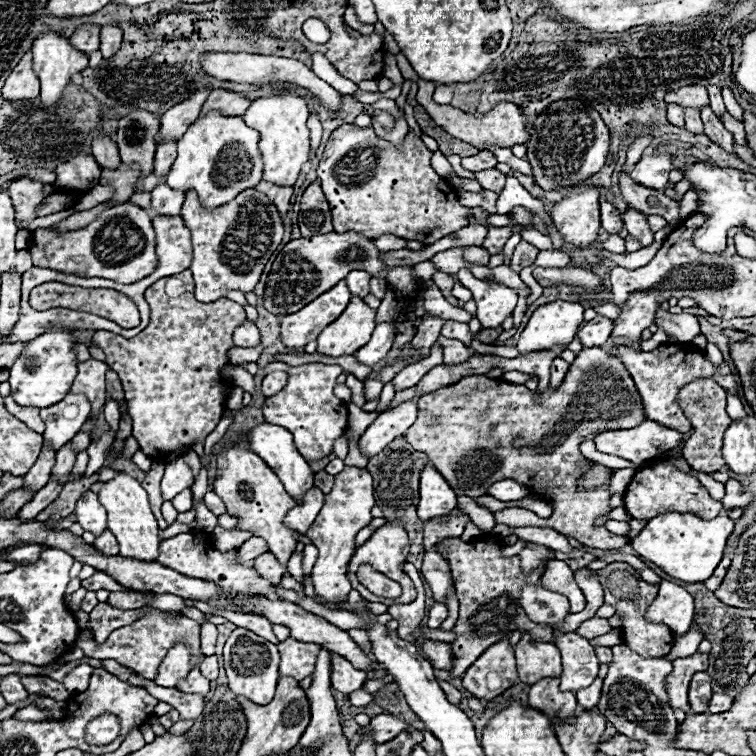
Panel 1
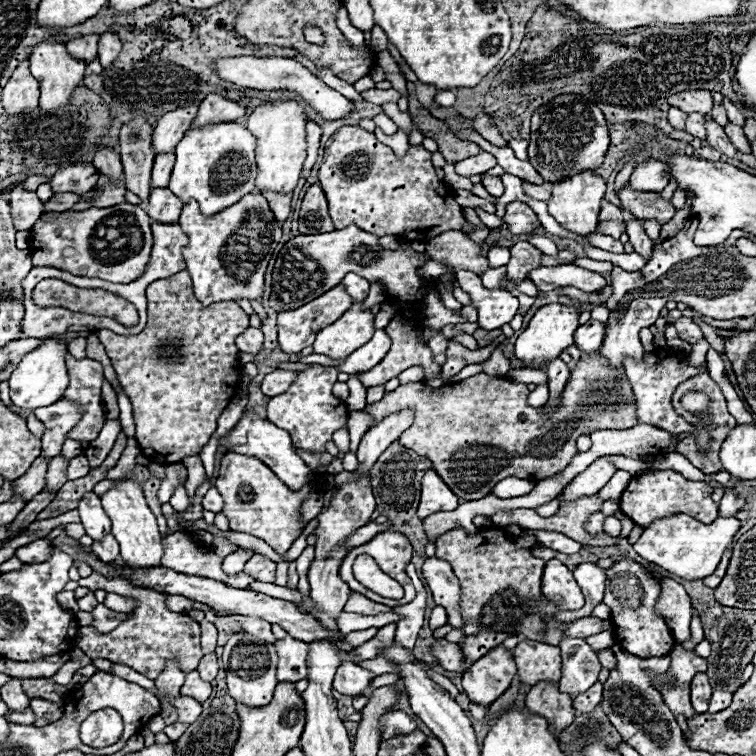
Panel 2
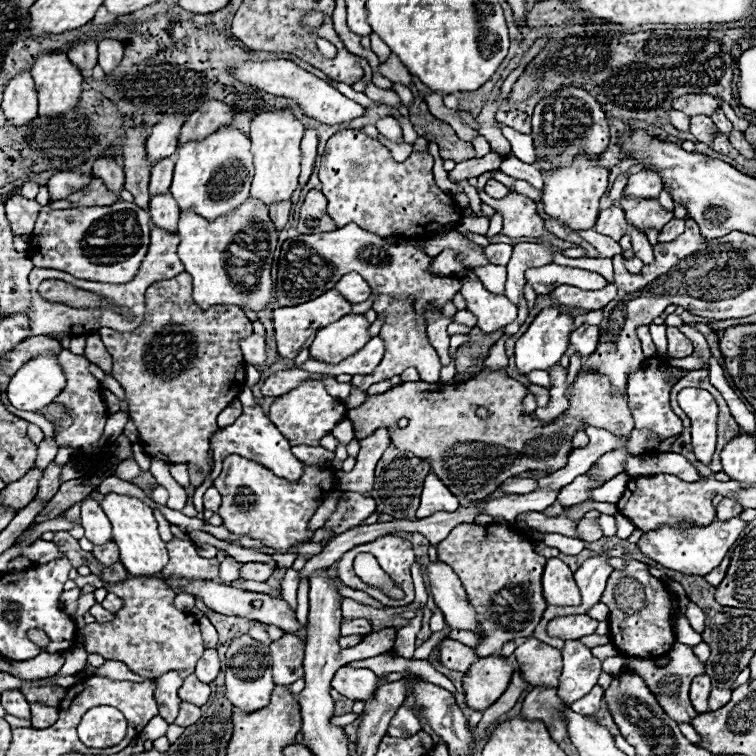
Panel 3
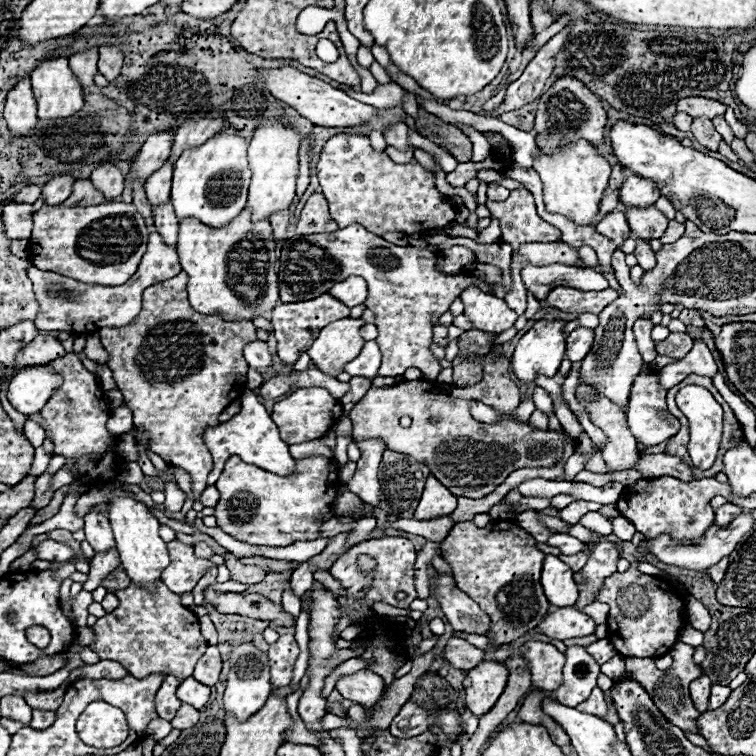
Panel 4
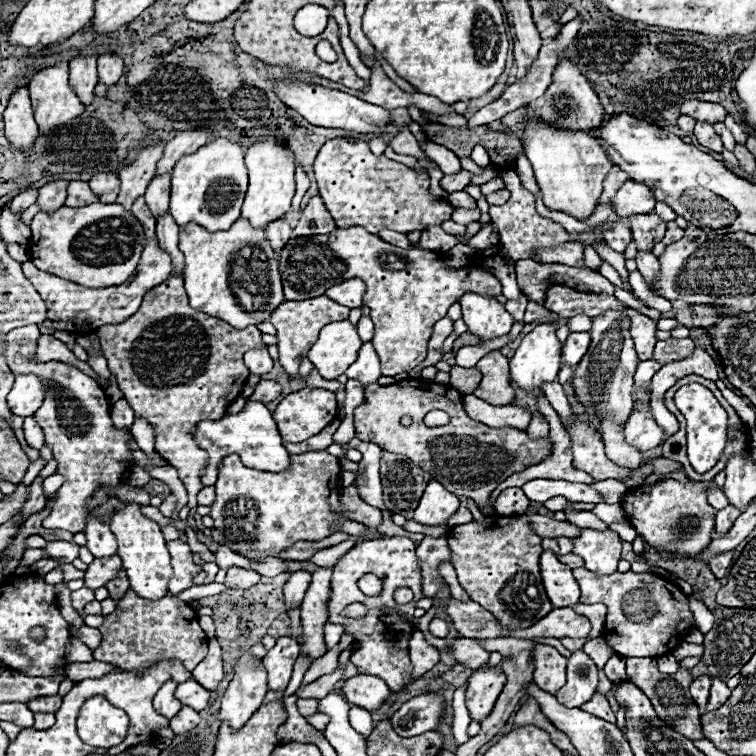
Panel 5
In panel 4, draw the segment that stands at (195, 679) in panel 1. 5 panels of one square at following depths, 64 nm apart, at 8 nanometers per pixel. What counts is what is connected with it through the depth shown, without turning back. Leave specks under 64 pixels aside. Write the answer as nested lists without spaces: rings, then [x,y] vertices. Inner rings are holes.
[[[188,676],[178,686],[178,698],[182,702],[186,702],[186,704],[196,706],[200,710],[200,708],[206,706],[206,702],[210,698],[210,688],[204,686],[204,684],[200,684],[200,682],[196,682],[192,676]]]

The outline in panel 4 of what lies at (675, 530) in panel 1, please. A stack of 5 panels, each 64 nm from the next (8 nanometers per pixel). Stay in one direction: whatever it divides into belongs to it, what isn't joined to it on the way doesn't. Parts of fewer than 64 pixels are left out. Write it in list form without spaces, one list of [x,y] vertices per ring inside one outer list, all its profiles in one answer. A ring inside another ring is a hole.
[[[740,514],[738,518],[734,518],[734,522],[730,522],[724,528],[712,524],[704,532],[704,536],[700,540],[696,540],[696,542],[690,542],[690,546],[686,546],[686,542],[682,542],[682,540],[672,538],[670,534],[660,534],[656,538],[646,538],[644,546],[648,548],[648,552],[652,552],[664,564],[678,566],[678,568],[688,568],[688,570],[698,570],[700,572],[700,570],[708,570],[710,566],[718,564],[724,556],[728,556],[736,548],[736,544],[742,542],[742,538],[752,532],[752,524],[754,524],[752,518],[748,518],[746,514]]]

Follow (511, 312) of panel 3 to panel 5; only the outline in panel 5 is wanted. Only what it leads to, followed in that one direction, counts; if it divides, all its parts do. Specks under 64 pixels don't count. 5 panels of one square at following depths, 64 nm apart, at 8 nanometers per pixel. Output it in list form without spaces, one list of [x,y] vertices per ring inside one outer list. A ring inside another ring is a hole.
[[[468,292],[460,298],[462,318],[468,332],[480,336],[482,340],[492,340],[510,332],[514,318],[504,310],[496,298],[486,298],[476,292]]]

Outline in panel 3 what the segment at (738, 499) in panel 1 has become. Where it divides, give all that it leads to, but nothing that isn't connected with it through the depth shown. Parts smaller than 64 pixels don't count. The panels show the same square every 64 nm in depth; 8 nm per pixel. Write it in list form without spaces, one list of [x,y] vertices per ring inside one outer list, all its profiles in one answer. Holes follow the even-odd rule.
[[[724,498],[720,504],[718,504],[718,520],[728,520],[728,518],[736,518],[744,508],[730,500],[730,498]]]

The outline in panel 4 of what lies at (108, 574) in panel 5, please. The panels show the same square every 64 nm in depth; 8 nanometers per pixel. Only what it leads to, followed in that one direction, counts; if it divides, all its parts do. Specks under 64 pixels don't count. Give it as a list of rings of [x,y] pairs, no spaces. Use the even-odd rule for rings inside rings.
[[[116,548],[106,550],[106,552],[96,552],[94,558],[92,558],[92,564],[90,564],[90,574],[88,574],[88,582],[84,584],[84,590],[86,592],[96,590],[102,584],[102,580],[116,566],[120,566],[120,558],[118,558],[118,550]]]

